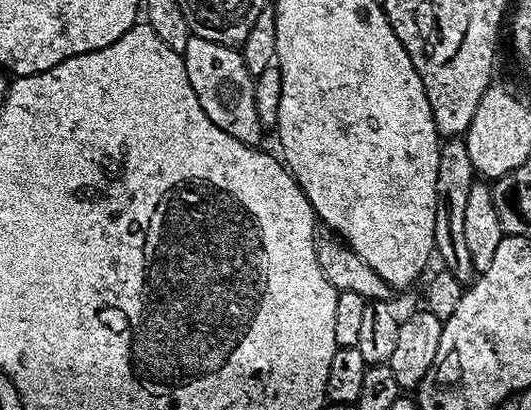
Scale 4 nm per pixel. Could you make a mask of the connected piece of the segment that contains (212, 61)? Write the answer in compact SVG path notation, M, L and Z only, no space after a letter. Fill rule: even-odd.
M190 35L183 55L191 90L195 90L195 98L199 98L203 114L207 114L219 130L231 134L231 138L250 146L260 145L263 129L259 122L259 110L255 110L255 78L247 70L240 51L228 44Z

